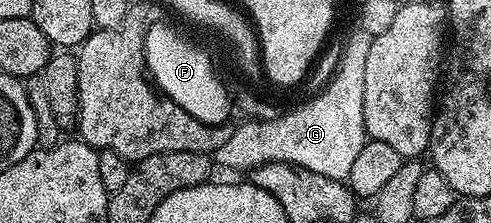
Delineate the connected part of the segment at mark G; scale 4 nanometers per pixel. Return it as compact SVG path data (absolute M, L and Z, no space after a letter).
M357 30L341 52L341 65L333 81L314 100L290 112L282 111L273 120L246 119L245 124L236 125L231 138L215 153L216 163L233 172L248 174L269 162L291 162L315 170L323 178L348 181L351 166L367 139L363 122L363 74L367 74L367 54L373 38L371 33Z

